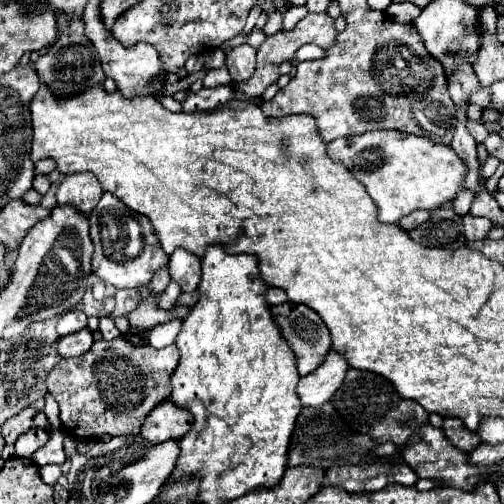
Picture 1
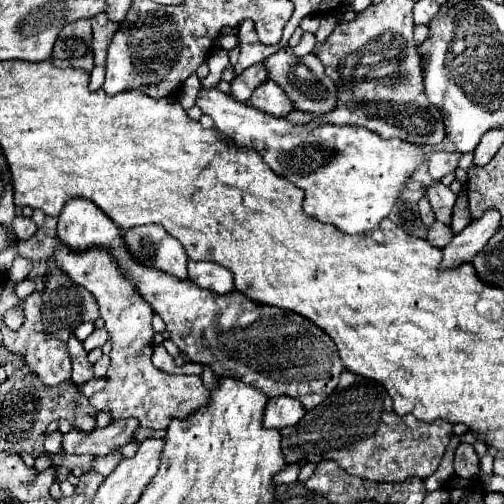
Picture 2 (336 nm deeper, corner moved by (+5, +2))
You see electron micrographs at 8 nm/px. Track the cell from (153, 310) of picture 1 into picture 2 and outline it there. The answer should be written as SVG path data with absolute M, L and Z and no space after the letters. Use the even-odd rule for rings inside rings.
M110 452L110 454L102 457L96 456L92 460L92 470L100 472L102 476L108 476L120 460L122 460L122 456L118 452Z

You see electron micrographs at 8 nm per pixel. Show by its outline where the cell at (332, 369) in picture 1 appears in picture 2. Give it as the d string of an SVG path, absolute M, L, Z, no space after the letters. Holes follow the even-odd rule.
M276 396L268 400L266 414L264 414L264 426L266 428L286 428L294 426L306 410L302 410L302 402L292 396Z

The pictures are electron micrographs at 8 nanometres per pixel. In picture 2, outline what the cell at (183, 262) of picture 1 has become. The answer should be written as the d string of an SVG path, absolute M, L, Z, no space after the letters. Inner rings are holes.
M188 260L188 278L200 288L210 288L216 294L226 294L234 290L234 278L230 276L230 270L214 262Z

